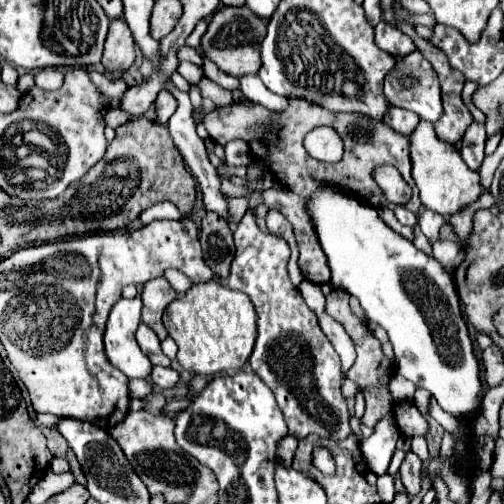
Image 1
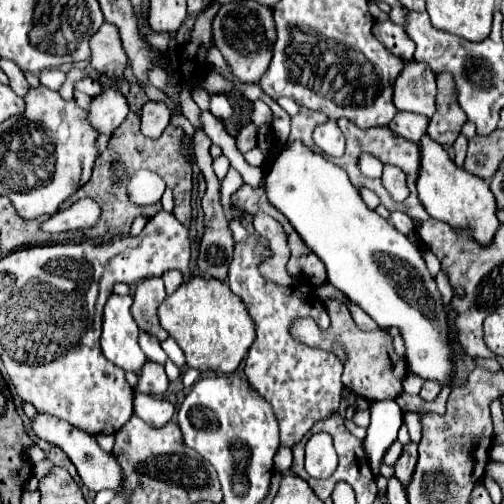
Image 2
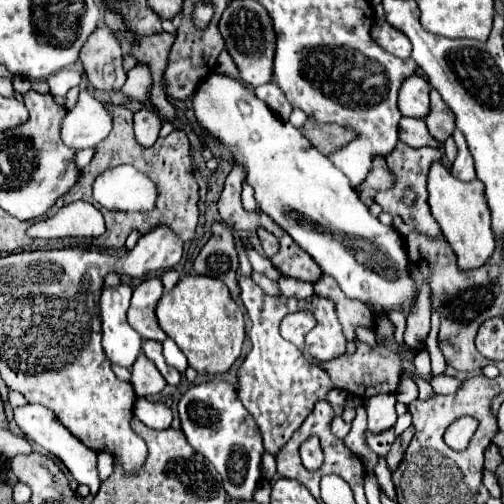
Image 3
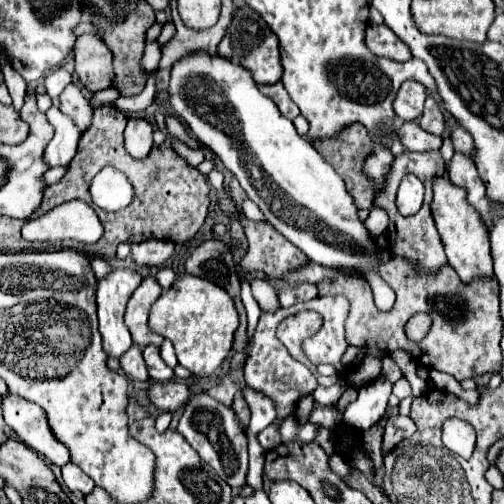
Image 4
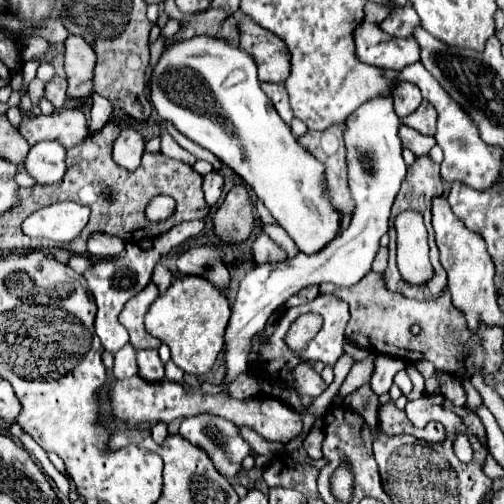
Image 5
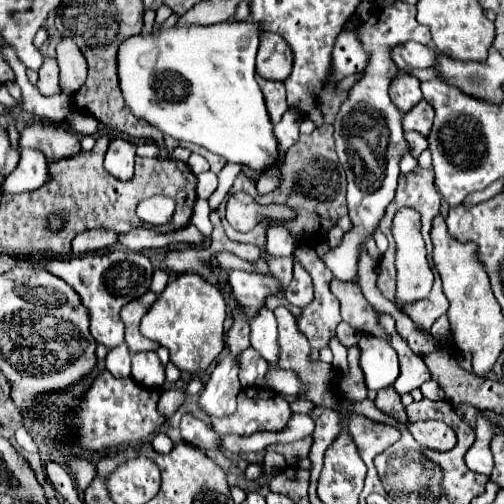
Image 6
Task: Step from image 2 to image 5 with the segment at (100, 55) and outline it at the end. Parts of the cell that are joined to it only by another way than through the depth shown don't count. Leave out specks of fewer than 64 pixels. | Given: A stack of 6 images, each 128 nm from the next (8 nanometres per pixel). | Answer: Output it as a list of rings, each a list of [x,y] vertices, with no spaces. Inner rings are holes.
[[[82,36],[66,40],[64,68],[68,76],[68,96],[92,96],[92,70],[96,66],[96,52]]]

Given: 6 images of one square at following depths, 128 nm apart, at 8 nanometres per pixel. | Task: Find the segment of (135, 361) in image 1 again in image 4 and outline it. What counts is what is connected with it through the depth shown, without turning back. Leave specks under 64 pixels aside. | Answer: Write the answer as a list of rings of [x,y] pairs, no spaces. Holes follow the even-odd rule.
[[[114,270],[108,278],[98,282],[98,322],[102,346],[108,356],[120,358],[134,342],[124,324],[126,302],[140,286],[142,276],[132,270]]]

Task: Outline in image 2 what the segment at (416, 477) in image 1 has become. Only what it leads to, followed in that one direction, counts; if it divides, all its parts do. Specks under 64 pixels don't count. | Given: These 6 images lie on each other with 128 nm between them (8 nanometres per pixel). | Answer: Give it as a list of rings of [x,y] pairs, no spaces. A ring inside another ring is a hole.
[[[410,442],[408,446],[404,446],[404,452],[402,456],[398,458],[398,462],[394,464],[394,470],[396,470],[396,478],[408,486],[410,484],[410,478],[412,478],[412,472],[416,468],[416,456],[418,456],[418,444]]]

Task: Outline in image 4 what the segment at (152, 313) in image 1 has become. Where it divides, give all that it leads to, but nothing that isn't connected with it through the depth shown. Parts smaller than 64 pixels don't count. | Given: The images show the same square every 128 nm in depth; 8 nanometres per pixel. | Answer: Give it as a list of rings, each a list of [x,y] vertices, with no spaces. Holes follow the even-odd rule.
[[[146,276],[142,280],[142,284],[136,288],[136,292],[132,294],[132,298],[128,300],[128,308],[126,308],[126,326],[132,334],[132,340],[134,344],[138,346],[148,346],[148,344],[154,344],[154,346],[160,346],[164,342],[164,338],[156,332],[150,330],[148,326],[148,312],[150,312],[150,306],[154,304],[154,300],[162,294],[162,288],[160,284],[156,282],[154,276]]]

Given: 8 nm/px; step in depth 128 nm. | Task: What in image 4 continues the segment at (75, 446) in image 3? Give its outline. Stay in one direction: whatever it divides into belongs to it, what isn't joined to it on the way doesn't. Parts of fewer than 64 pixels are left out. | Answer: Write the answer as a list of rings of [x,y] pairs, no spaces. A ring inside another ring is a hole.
[[[8,394],[2,398],[2,410],[6,424],[20,436],[24,444],[44,454],[56,466],[70,464],[68,448],[64,448],[64,444],[60,444],[60,440],[52,436],[46,412],[38,404]]]

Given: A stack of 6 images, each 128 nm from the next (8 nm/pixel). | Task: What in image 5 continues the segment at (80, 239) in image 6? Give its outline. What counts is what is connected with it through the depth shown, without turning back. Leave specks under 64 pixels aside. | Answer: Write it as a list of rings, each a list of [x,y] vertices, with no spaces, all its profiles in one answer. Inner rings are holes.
[[[94,234],[88,240],[88,252],[96,258],[114,258],[120,256],[126,248],[126,240],[118,236],[108,236],[108,234]]]

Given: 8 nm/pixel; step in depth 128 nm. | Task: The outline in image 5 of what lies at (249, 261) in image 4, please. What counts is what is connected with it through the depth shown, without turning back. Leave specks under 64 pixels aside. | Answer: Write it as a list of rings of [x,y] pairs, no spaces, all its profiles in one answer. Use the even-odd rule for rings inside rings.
[[[258,232],[254,242],[252,242],[252,262],[254,264],[276,264],[284,262],[288,256],[286,252],[272,242],[264,232]]]

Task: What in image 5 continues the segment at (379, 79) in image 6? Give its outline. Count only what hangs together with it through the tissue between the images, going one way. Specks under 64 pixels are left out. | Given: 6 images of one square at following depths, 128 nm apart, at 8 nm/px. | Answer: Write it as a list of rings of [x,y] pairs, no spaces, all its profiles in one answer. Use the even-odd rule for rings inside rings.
[[[402,6],[402,8],[392,10],[390,16],[380,24],[380,28],[388,34],[408,38],[408,36],[412,36],[412,32],[418,24],[420,24],[420,18],[414,12],[414,8],[412,6]],[[374,98],[366,104],[362,104],[348,120],[346,120],[346,132],[344,142],[348,148],[348,180],[350,190],[356,200],[356,210],[352,216],[350,226],[332,240],[322,252],[308,256],[308,254],[296,254],[290,260],[284,260],[280,264],[262,264],[254,266],[240,282],[238,298],[232,310],[232,318],[226,330],[226,376],[228,380],[224,386],[230,386],[232,380],[248,370],[248,352],[250,352],[250,338],[264,330],[268,318],[274,314],[278,306],[282,306],[290,296],[298,294],[306,286],[320,286],[322,282],[332,282],[334,286],[350,288],[358,284],[370,270],[372,260],[380,248],[382,234],[388,232],[388,220],[390,220],[390,208],[394,202],[394,196],[400,190],[400,182],[406,176],[406,164],[402,160],[402,142],[398,138],[400,118],[396,116],[392,108],[392,98]]]

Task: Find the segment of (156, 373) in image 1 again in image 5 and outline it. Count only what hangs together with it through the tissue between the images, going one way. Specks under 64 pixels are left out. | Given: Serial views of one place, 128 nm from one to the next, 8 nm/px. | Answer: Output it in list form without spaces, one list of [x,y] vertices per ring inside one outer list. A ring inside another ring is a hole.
[[[126,344],[120,352],[114,354],[114,376],[116,378],[128,378],[138,374],[138,364],[136,364],[136,350],[132,344]]]

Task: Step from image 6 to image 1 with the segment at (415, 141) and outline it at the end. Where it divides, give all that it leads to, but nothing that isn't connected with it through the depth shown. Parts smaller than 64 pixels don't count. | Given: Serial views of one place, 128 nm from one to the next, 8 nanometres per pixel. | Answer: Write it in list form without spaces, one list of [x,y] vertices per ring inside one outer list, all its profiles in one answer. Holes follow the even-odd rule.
[[[392,106],[392,108],[388,108],[388,118],[384,116],[384,122],[386,122],[390,128],[394,128],[396,132],[400,132],[400,134],[404,134],[404,136],[410,136],[412,130],[416,128],[416,124],[420,122],[420,116],[408,112],[408,110],[402,110],[402,108]]]

